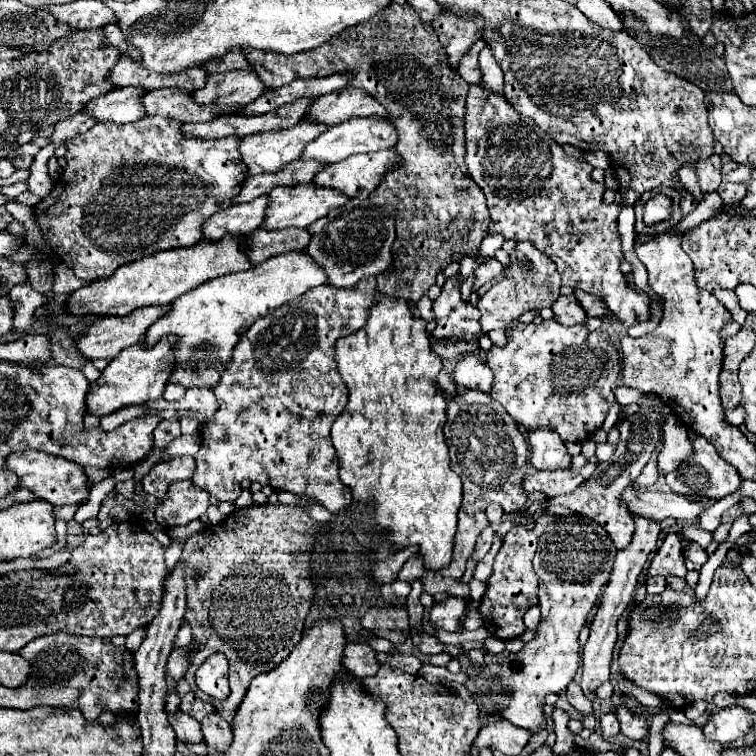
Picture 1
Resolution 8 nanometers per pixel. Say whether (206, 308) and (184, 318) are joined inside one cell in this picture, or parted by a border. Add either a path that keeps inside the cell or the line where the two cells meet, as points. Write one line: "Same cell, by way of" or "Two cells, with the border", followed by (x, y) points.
Same cell, by way of (195, 317)

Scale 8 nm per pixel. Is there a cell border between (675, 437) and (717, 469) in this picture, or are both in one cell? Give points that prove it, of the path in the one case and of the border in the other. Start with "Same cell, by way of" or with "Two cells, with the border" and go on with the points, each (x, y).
Two cells, with the border (662, 477), (676, 470), (692, 456), (694, 448), (691, 444), (691, 439), (688, 437), (689, 431)

